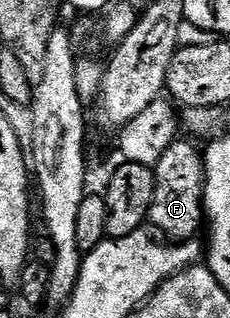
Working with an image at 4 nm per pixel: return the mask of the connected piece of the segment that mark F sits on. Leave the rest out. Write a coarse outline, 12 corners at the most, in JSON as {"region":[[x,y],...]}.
{"region":[[175,140],[152,169],[149,225],[174,244],[204,226],[204,154]]}

